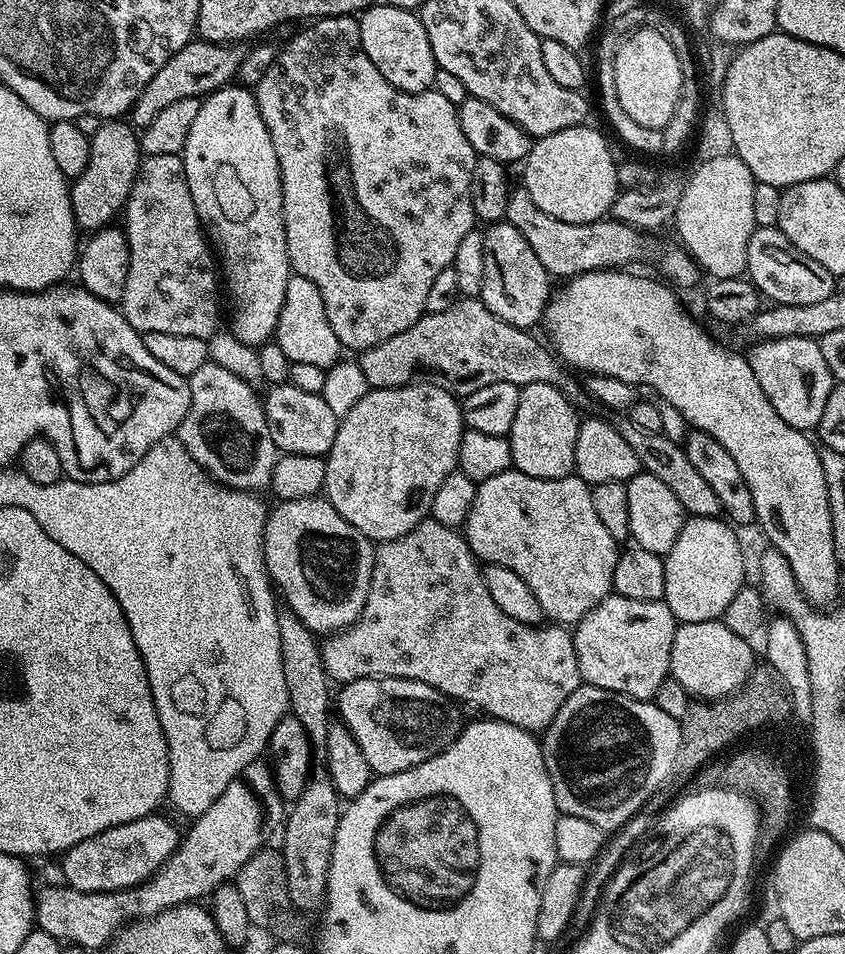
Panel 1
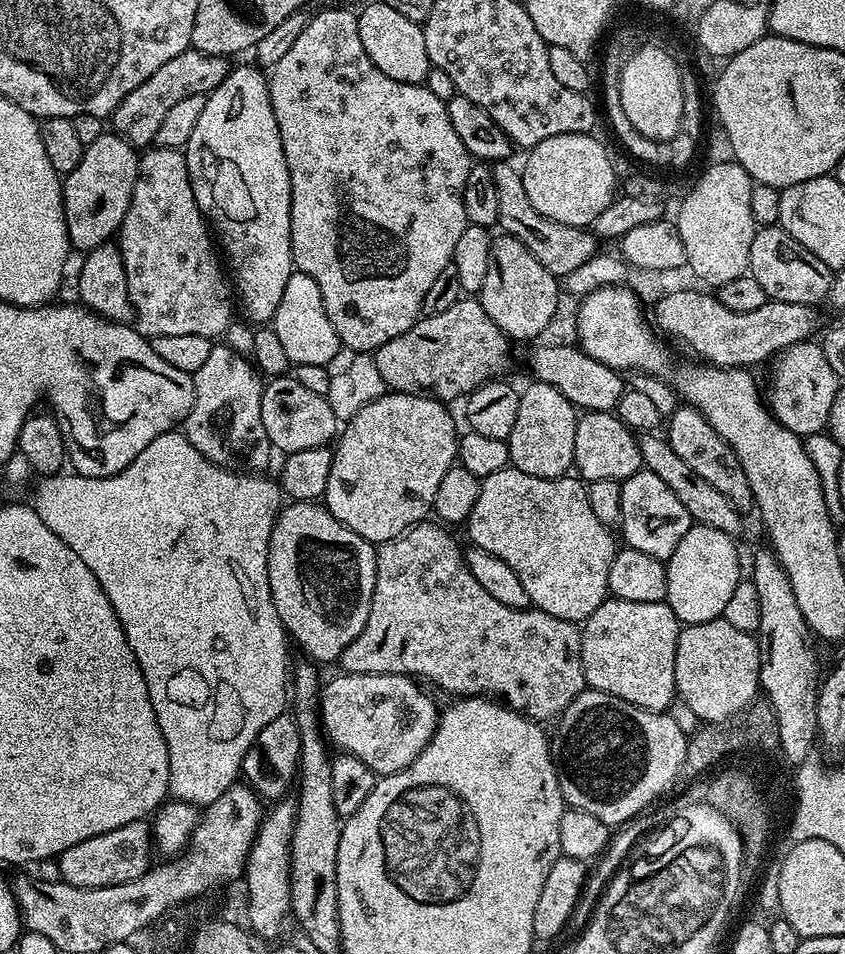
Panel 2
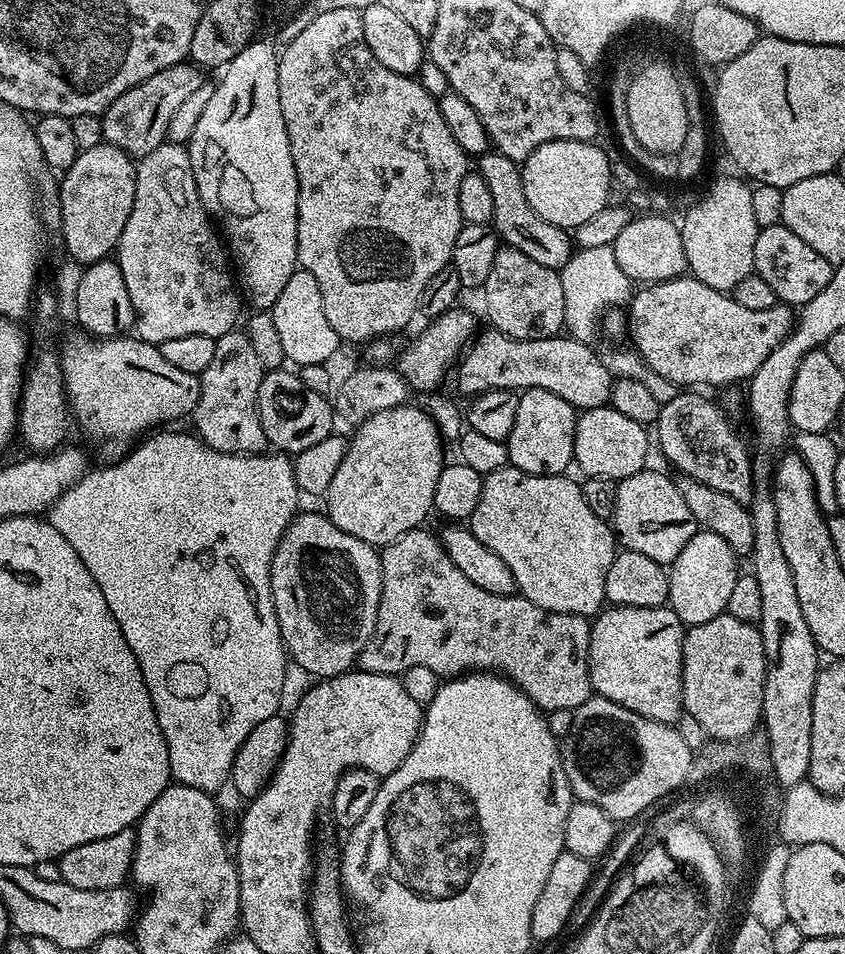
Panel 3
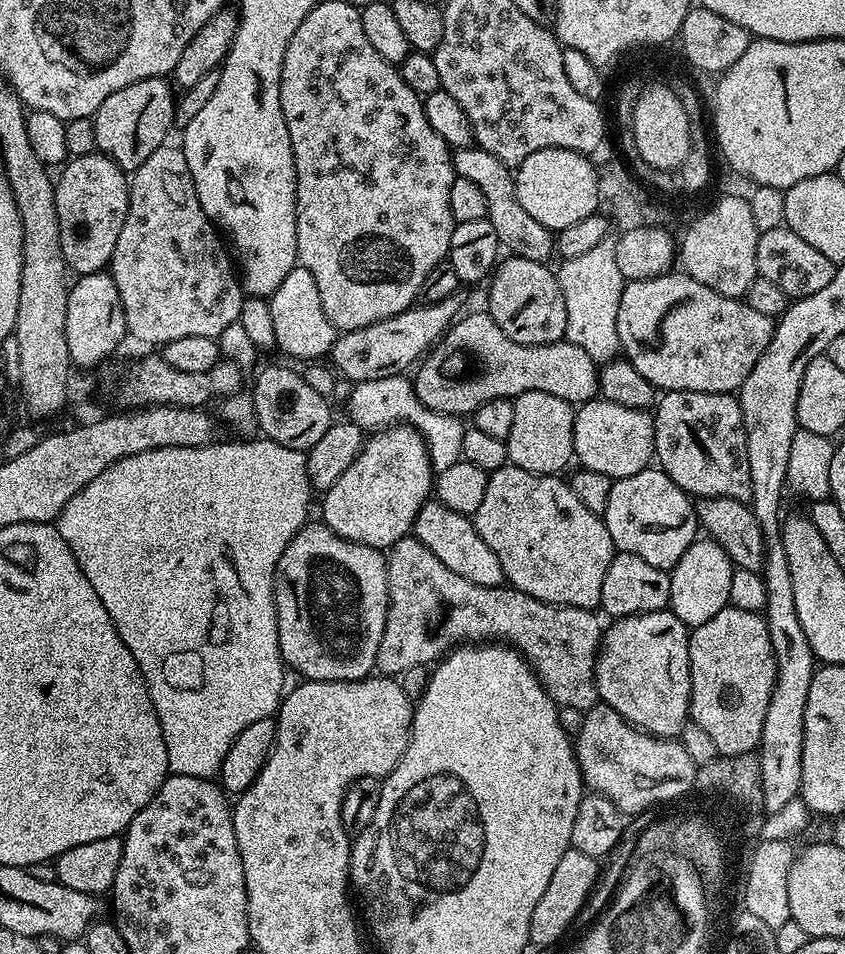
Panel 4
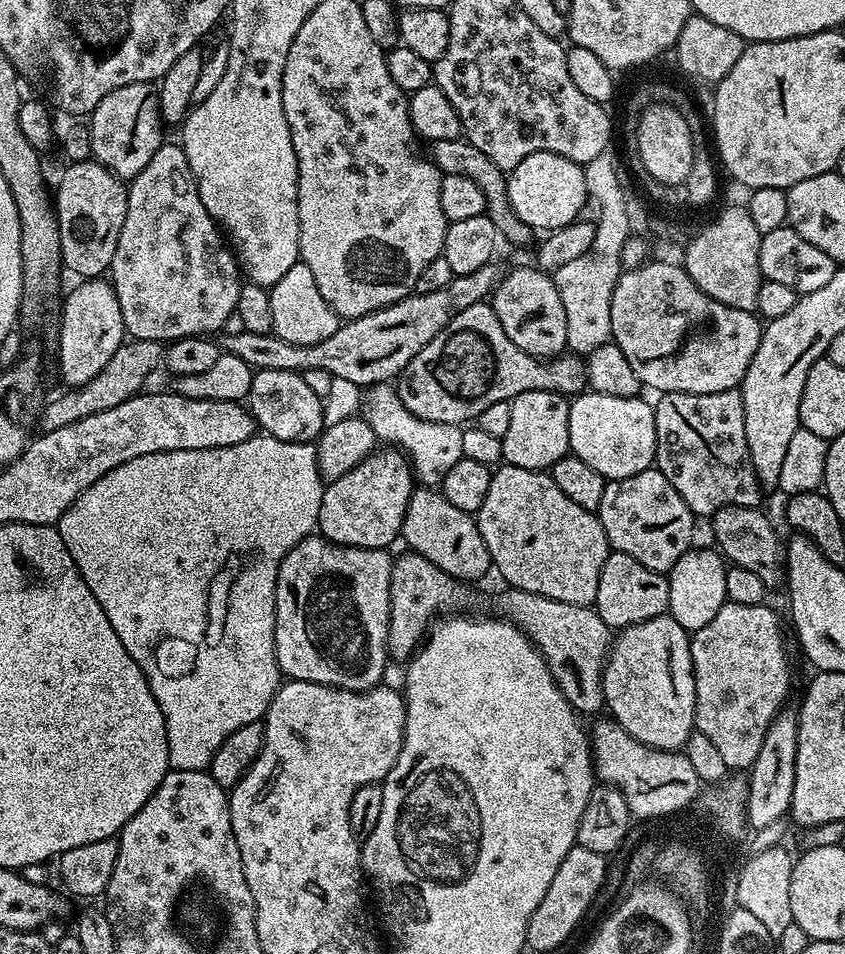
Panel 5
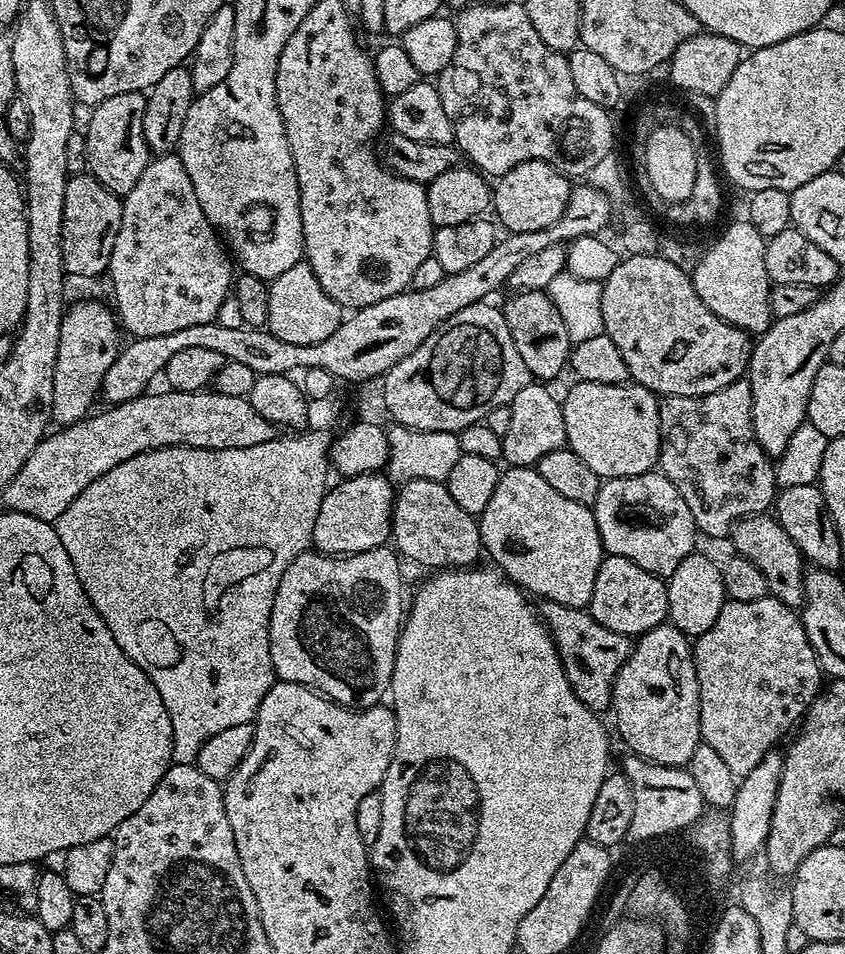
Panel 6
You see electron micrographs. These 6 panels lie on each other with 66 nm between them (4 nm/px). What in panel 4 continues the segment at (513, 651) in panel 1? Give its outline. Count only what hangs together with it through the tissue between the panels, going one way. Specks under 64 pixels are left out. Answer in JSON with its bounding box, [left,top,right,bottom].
[376,534,602,714]

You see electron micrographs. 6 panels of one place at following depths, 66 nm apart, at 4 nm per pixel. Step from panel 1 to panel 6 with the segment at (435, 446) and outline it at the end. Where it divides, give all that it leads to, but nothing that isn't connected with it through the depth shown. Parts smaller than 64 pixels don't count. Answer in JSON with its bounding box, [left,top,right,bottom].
[311,472,394,556]

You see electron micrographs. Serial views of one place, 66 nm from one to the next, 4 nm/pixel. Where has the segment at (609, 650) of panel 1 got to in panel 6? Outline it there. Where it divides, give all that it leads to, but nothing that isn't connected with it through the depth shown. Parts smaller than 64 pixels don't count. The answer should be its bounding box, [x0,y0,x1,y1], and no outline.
[611,622,700,768]

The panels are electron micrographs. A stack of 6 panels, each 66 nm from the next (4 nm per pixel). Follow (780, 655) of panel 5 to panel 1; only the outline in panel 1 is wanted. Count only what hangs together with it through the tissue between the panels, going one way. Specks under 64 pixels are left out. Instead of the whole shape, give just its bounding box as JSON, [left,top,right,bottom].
[668,619,753,702]

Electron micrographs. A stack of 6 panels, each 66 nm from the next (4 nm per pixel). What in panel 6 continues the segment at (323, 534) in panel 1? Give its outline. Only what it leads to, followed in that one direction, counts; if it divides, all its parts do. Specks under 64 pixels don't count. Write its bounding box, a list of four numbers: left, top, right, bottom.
[270,546,406,709]

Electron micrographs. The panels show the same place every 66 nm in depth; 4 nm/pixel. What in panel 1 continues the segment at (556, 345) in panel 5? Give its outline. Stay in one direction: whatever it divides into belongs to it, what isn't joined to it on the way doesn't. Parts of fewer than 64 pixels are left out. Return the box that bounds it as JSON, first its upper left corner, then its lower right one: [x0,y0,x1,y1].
[478,222,550,330]

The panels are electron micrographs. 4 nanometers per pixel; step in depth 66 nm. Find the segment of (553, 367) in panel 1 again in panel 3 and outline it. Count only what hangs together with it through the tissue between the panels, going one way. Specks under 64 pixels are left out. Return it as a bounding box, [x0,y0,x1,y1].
[394,306,477,394]

